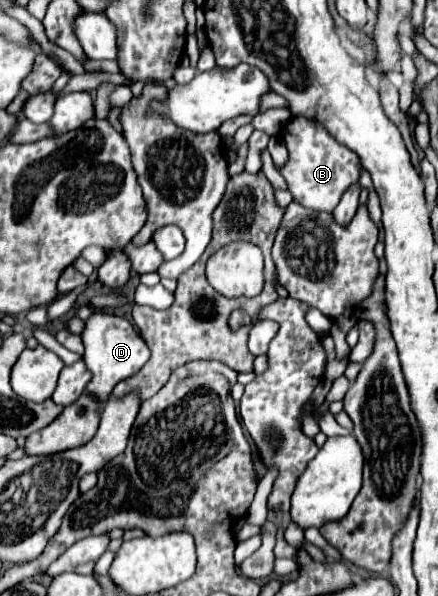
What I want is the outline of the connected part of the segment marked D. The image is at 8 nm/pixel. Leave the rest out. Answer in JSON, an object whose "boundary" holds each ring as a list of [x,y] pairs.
{"boundary":[[[93,311],[89,315],[89,319],[85,319],[85,329],[81,333],[81,339],[85,345],[85,355],[83,355],[85,365],[93,373],[93,379],[87,385],[87,391],[97,395],[101,401],[103,401],[103,397],[107,399],[111,395],[113,387],[119,381],[141,371],[141,367],[149,359],[149,349],[147,349],[145,341],[139,337],[139,333],[135,331],[135,327],[127,319],[117,317],[117,315]]]}

